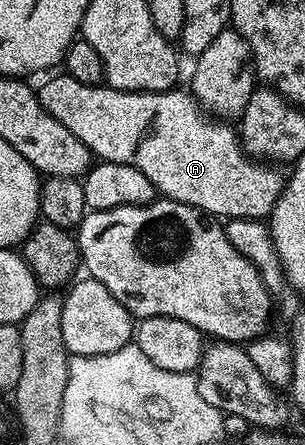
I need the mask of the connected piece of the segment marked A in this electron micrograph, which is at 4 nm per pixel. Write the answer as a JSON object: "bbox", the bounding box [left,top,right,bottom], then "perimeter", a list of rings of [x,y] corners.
{"bbox":[38,74,286,220],"perimeter":[[[59,74],[53,80],[45,82],[41,88],[38,88],[38,99],[41,106],[49,112],[54,118],[58,118],[58,122],[62,122],[62,126],[66,126],[66,130],[70,130],[70,134],[74,134],[74,138],[78,138],[85,146],[92,151],[93,157],[99,158],[101,161],[109,160],[110,162],[122,162],[126,166],[134,166],[134,170],[142,170],[142,174],[146,174],[146,178],[150,178],[150,182],[154,182],[157,193],[161,197],[169,200],[177,200],[183,204],[194,206],[198,210],[207,212],[213,218],[227,218],[228,220],[264,220],[271,217],[274,206],[278,202],[278,198],[284,192],[286,183],[285,173],[280,173],[279,167],[273,166],[268,162],[261,162],[248,155],[244,150],[243,144],[240,143],[240,137],[237,129],[232,128],[231,123],[225,122],[220,118],[210,118],[209,113],[201,108],[200,104],[193,98],[191,91],[185,90],[183,87],[177,86],[169,92],[123,92],[117,88],[110,88],[104,84],[87,84],[86,82],[78,82],[78,78],[70,78],[67,74]]]}

